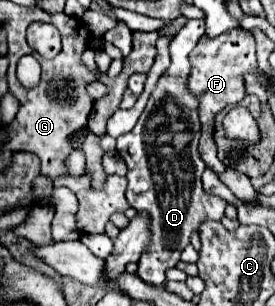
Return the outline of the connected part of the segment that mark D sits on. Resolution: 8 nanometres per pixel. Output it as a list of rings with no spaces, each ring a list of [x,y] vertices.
[[[189,19],[173,37],[169,45],[169,69],[159,77],[133,131],[117,137],[117,151],[129,167],[127,201],[137,213],[145,213],[151,219],[151,243],[145,247],[137,271],[137,277],[149,285],[163,285],[167,267],[179,263],[179,255],[189,245],[191,233],[199,229],[203,219],[219,221],[227,207],[227,201],[203,191],[201,173],[205,171],[205,161],[199,155],[199,101],[187,87],[187,77],[191,73],[189,53],[195,49],[203,33],[205,21]]]

